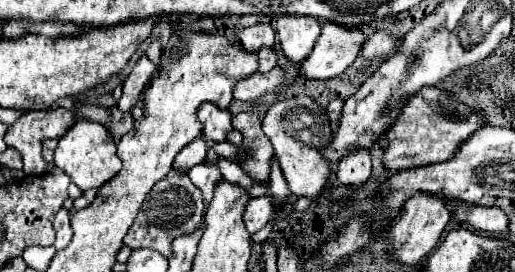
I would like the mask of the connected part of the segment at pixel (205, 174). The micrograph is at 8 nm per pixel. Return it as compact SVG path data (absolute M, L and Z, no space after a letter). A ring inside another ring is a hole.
M202 162L198 166L194 166L194 170L188 172L190 180L194 186L198 186L202 190L202 196L204 196L204 206L208 208L210 200L212 200L212 194L214 194L214 186L216 182L222 178L220 170L216 168L216 164L208 164L208 162Z

